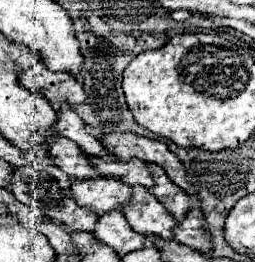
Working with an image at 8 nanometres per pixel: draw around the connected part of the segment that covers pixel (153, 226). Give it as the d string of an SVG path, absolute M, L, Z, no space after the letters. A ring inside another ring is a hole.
M132 187L132 201L122 207L130 227L142 235L154 235L164 241L172 241L172 229L176 225L174 217L156 201L156 197L146 187Z

